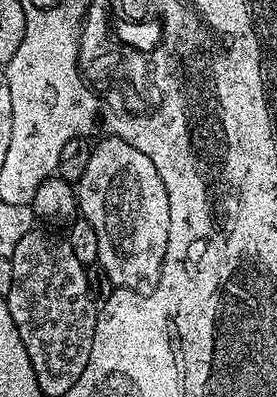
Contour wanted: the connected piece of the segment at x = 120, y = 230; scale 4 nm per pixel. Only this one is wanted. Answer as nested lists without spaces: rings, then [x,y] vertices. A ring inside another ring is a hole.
[[[105,136],[103,139],[97,140],[92,145],[92,154],[86,166],[86,171],[78,182],[78,209],[82,217],[90,223],[91,227],[94,227],[94,232],[98,237],[98,265],[104,268],[105,275],[113,281],[111,284],[117,289],[129,289],[135,293],[149,293],[151,289],[155,289],[157,283],[160,282],[164,256],[166,255],[166,243],[170,239],[170,199],[166,195],[166,187],[162,183],[154,163],[146,154],[138,151],[138,147],[134,147],[129,141],[124,141],[121,137]]]

